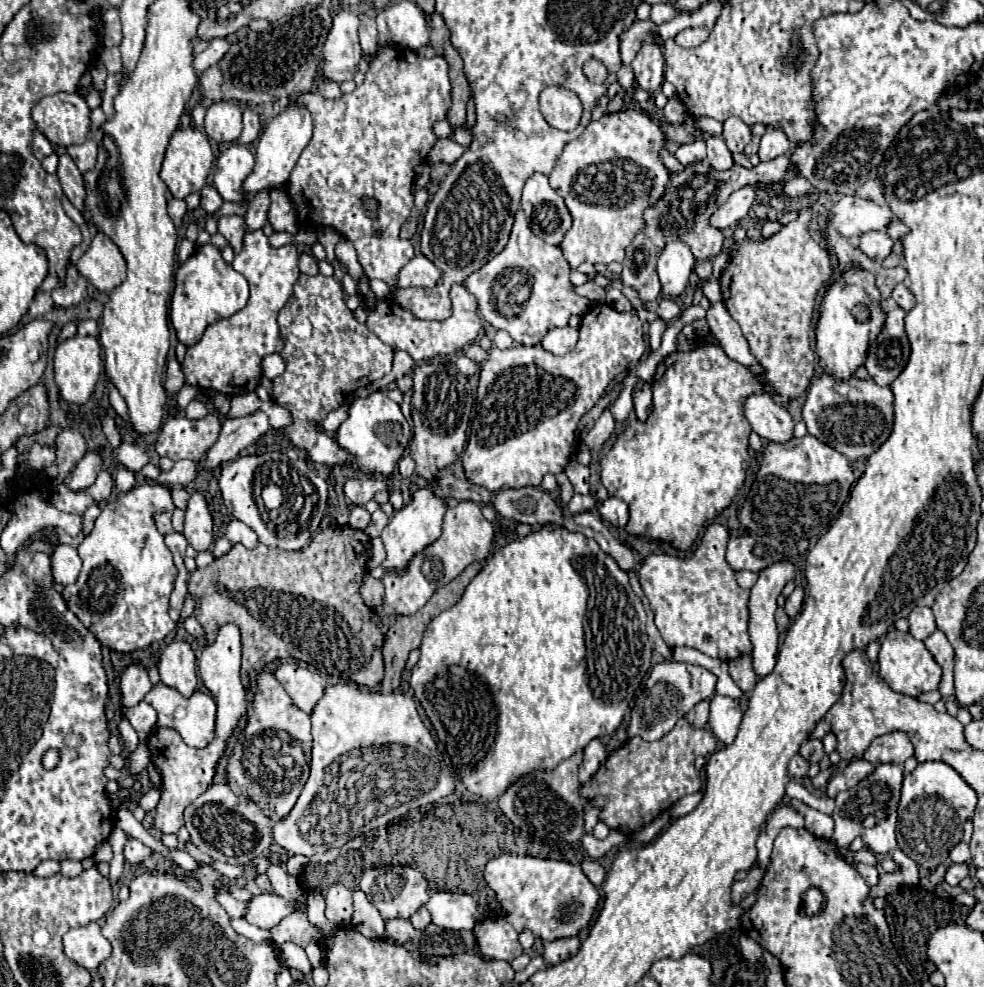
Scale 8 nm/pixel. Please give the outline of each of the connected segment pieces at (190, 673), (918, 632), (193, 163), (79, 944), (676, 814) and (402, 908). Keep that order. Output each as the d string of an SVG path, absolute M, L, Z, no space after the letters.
M182 639L170 641L160 655L160 681L190 697L196 689L196 657L192 645Z
M918 605L912 609L912 613L908 615L908 623L910 623L910 633L914 639L924 641L930 633L936 631L936 623L934 623L934 615L932 609L926 605Z
M186 127L186 129L176 129L170 137L168 149L166 149L166 157L162 163L162 171L160 177L162 181L168 185L170 193L178 199L186 199L190 193L200 191L206 183L206 177L210 173L214 161L214 153L210 147L210 141L206 137L204 131L196 129L196 127Z
M88 923L84 927L70 929L64 935L64 953L68 959L86 967L88 971L96 971L102 961L106 961L112 953L110 943L102 937L98 923Z
M700 791L684 796L672 805L672 818L676 819L690 813L700 801L702 801L702 793Z
M380 867L380 869L370 869L364 871L358 889L364 891L364 895L368 897L368 901L380 911L380 915L384 919L410 919L412 913L422 907L428 901L428 891L426 891L428 883L424 879L424 875L418 869L412 867Z

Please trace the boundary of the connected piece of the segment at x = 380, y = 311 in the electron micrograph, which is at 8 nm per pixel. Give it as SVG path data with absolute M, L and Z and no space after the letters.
M362 275L358 285L358 293L362 295L362 307L368 313L368 321L366 327L386 345L390 345L394 351L402 349L406 353L410 353L410 357L418 363L424 359L432 359L434 355L450 355L456 353L460 349L464 349L466 345L474 343L476 337L480 335L480 317L478 317L478 303L476 297L464 287L464 285L452 285L452 313L448 319L444 321L424 321L424 319L416 319L412 315L412 311L402 309L392 297L388 299L378 299L374 295L374 291L370 289L368 277Z

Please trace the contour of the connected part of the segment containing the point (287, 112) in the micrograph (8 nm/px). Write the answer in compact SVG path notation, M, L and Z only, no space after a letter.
M290 103L284 111L280 111L272 121L270 125L264 129L260 141L258 141L258 147L256 147L256 167L252 171L252 175L244 181L244 193L246 193L246 199L252 199L260 189L266 189L266 187L278 187L282 185L288 175L292 173L302 149L308 145L312 137L312 117L308 115L308 109L304 107L298 107L296 103Z

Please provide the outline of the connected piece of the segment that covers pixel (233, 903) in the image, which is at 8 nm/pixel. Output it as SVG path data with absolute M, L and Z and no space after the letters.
M224 889L220 891L216 891L216 901L226 909L226 913L232 917L232 919L240 919L240 917L244 917L244 911L246 911L246 905L244 903L240 903L240 901L236 901L230 893L226 893Z

